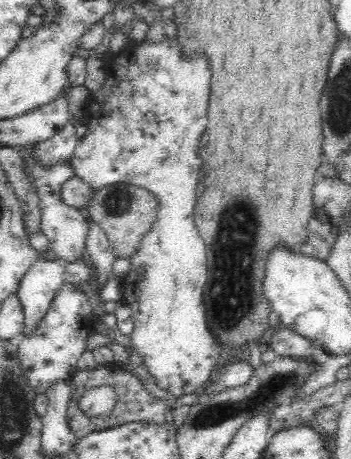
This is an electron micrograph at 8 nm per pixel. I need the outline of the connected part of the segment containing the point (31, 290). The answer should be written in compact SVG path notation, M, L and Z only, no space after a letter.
M56 258L36 260L22 276L16 296L22 304L25 320L20 337L28 337L38 327L38 321L48 313L53 298L65 283L65 263Z

